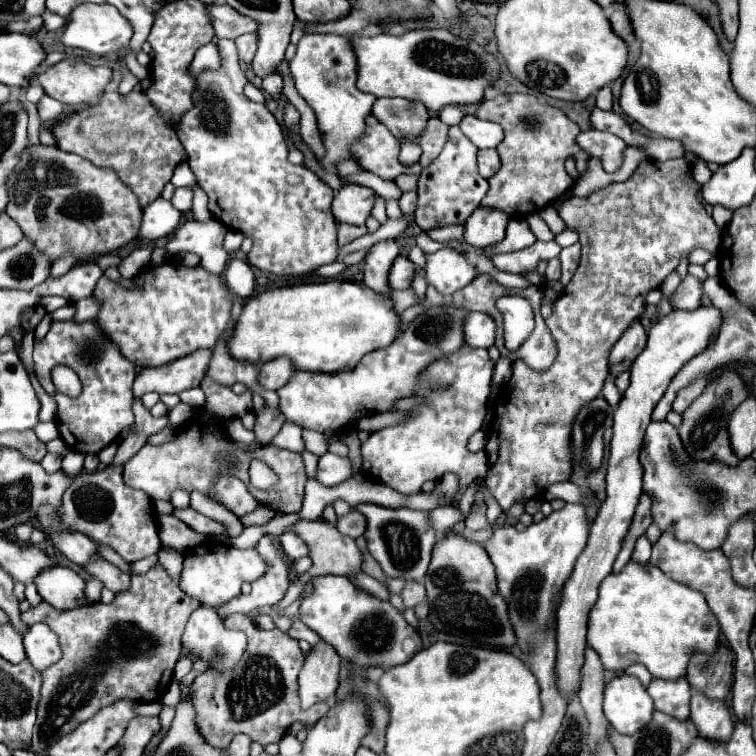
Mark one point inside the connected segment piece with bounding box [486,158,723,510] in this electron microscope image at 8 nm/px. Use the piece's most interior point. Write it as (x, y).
(633, 234)

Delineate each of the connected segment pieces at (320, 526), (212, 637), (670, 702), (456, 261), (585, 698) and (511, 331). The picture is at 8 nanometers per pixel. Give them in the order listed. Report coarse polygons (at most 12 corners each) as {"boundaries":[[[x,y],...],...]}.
{"boundaries":[[[324,518],[286,528],[308,546],[310,570],[288,586],[272,612],[286,610],[320,574],[360,570],[354,538]],[[200,606],[182,646],[218,672],[242,658],[246,636]],[[686,678],[652,680],[654,708],[676,720],[690,716]],[[452,248],[428,254],[426,280],[444,296],[478,276]],[[586,646],[580,702],[590,722],[588,744],[594,750],[606,736],[602,714],[604,666]],[[520,296],[496,302],[504,316],[508,350],[516,350],[534,328],[532,306]]]}

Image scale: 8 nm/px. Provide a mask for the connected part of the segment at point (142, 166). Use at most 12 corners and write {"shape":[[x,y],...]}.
{"shape":[[108,90],[54,126],[142,208],[184,156],[144,92]]}

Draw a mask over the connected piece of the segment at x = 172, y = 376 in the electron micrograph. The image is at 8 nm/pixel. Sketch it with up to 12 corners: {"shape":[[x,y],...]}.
{"shape":[[196,350],[160,368],[140,368],[132,386],[179,394],[200,386],[210,350]]}

